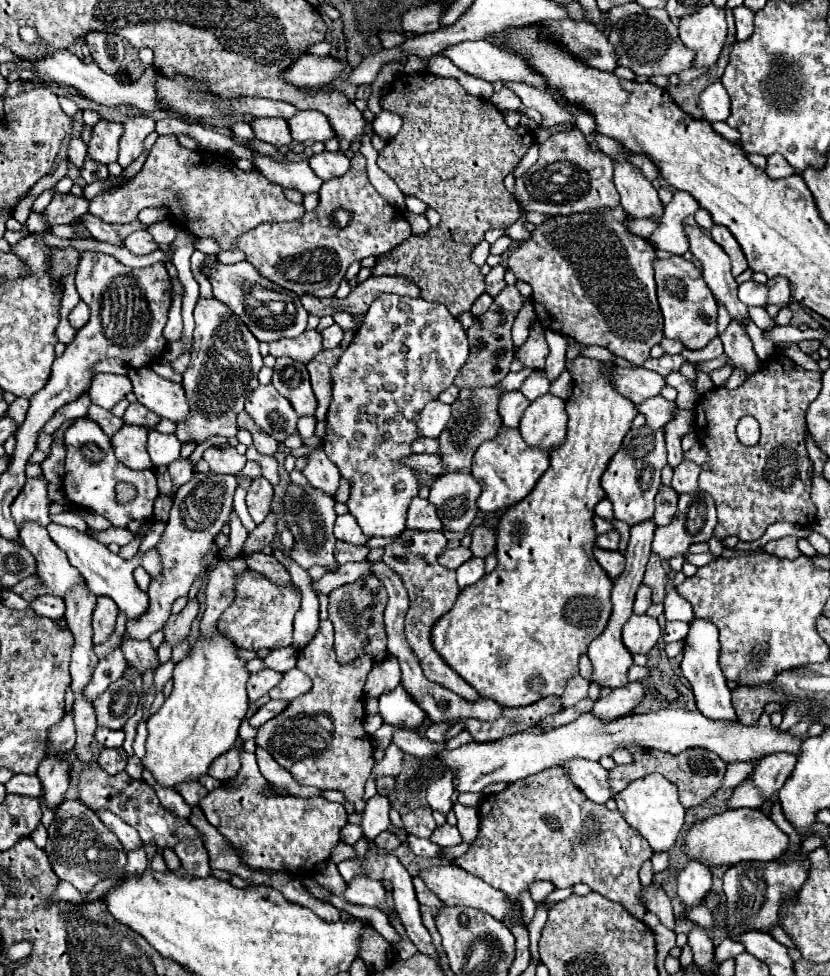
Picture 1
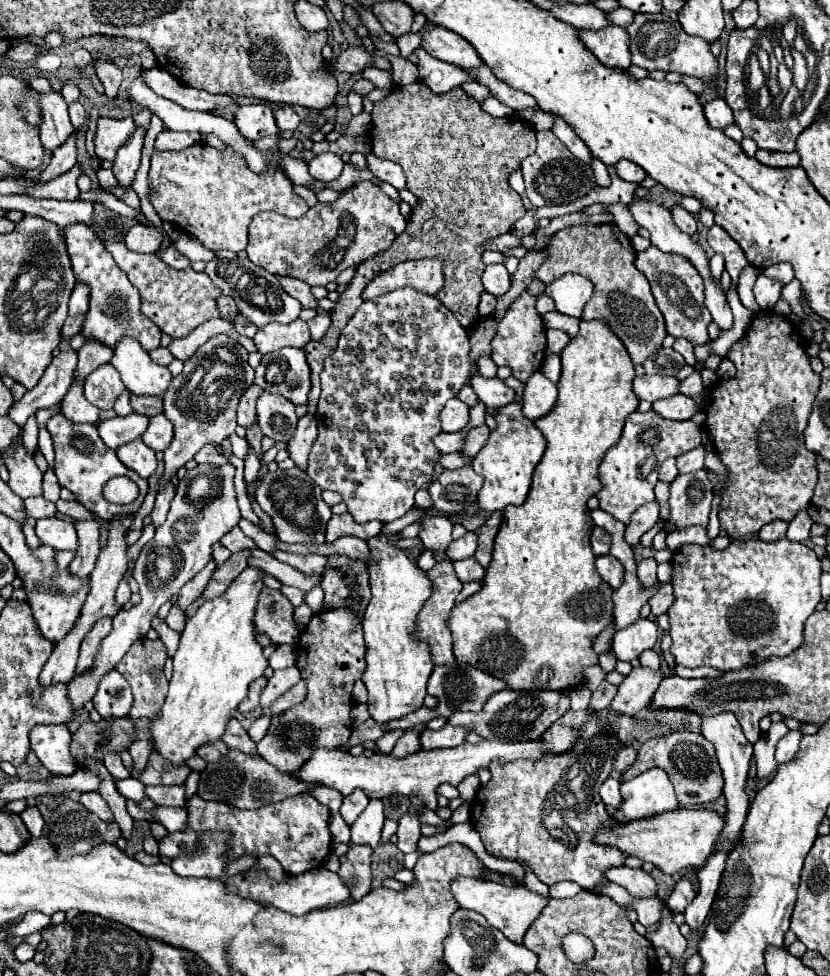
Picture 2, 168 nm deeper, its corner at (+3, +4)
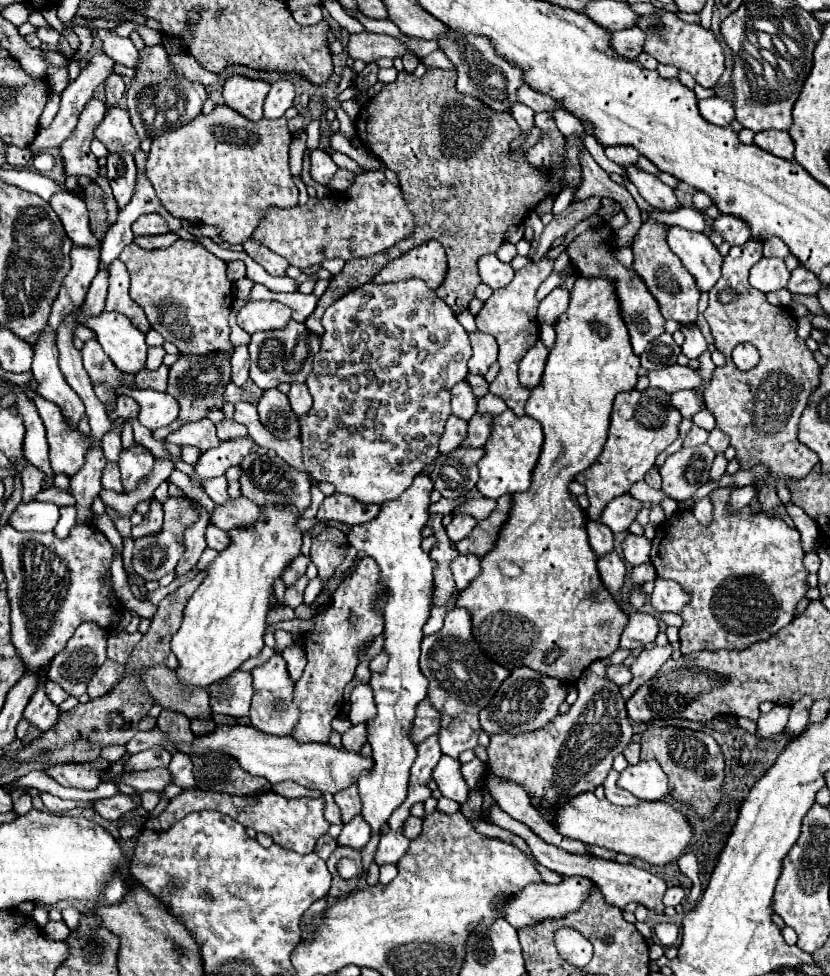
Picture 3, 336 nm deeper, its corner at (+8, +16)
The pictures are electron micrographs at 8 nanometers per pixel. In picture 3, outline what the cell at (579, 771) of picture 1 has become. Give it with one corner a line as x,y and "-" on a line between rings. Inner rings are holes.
610,770
610,774
606,776
604,780
604,790
606,790
606,798
612,802
612,804
618,804
618,806
636,806
638,800
628,792
628,790
622,790
618,788
616,784
618,780
618,772
616,770

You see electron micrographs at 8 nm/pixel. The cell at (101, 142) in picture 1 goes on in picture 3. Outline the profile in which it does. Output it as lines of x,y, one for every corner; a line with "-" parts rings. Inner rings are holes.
112,106
106,110
102,122
94,130
94,136
108,148
108,152
126,150
134,154
140,148
140,140
136,138
136,130
130,124
128,110

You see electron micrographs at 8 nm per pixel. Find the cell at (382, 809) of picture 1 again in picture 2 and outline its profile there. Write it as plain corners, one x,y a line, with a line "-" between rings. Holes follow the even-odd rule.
371,800
369,806
361,812
361,816
355,820
355,824
351,824
351,844
365,844
375,850
381,840
383,822
383,802

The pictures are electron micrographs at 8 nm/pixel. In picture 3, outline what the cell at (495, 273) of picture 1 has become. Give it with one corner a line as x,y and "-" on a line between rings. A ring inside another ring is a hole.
486,254
478,260
478,272
480,272
480,278
482,282
486,282
490,288
502,288
506,286
512,276
514,276
514,270
510,264
504,264
496,258
496,254

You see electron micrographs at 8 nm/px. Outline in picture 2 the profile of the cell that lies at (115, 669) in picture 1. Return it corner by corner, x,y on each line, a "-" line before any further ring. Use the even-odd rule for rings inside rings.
199,464
197,468
189,470
179,482
165,524
157,528
155,538
143,546
135,562
133,578
139,584
141,604
133,606
131,610
121,610
113,618
113,630
101,642
95,666
69,684
69,698
75,710
81,710
83,704
93,698
101,676
111,672
117,660
121,660
131,648
131,644
147,634
147,630
151,628
151,618
157,614
159,606
171,600
171,596
175,596
185,582
189,582
201,568
205,568
205,564
211,560
211,546
239,522
241,514
235,498
233,476
235,468
231,464

